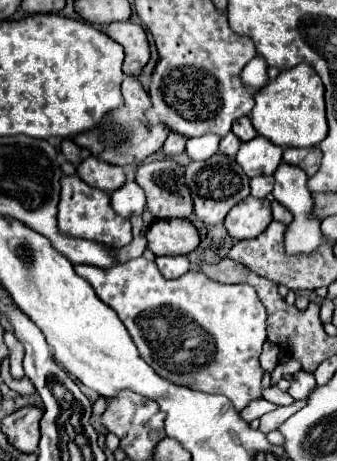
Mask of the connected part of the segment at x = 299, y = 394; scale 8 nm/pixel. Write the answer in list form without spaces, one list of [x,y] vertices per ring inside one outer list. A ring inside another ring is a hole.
[[[301,370],[293,376],[287,392],[293,396],[293,400],[307,400],[315,388],[317,388],[317,382],[315,382],[314,375],[303,374],[303,370]]]

